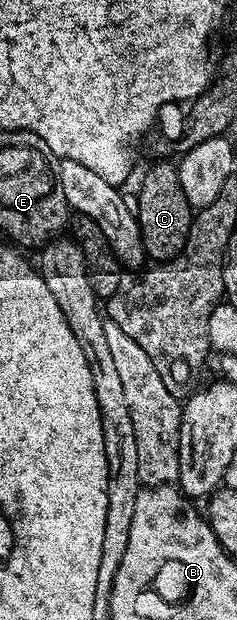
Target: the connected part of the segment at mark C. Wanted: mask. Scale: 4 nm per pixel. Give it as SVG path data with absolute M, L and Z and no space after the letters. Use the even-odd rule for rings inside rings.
M159 161L143 175L139 183L139 237L143 254L151 261L174 259L185 245L187 234L191 228L193 208L185 197L185 189L181 189L181 177L178 166L171 161Z

